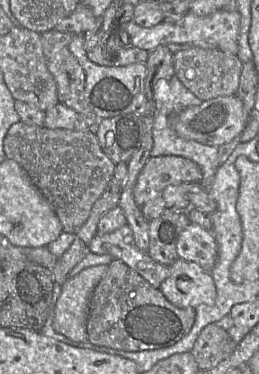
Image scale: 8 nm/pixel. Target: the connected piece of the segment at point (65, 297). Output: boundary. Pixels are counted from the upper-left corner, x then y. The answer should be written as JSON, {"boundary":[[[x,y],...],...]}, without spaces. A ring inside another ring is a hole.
{"boundary":[[[108,265],[90,266],[76,276],[68,278],[61,286],[61,294],[55,304],[53,328],[75,342],[88,340],[87,318],[91,294],[108,269]]]}

